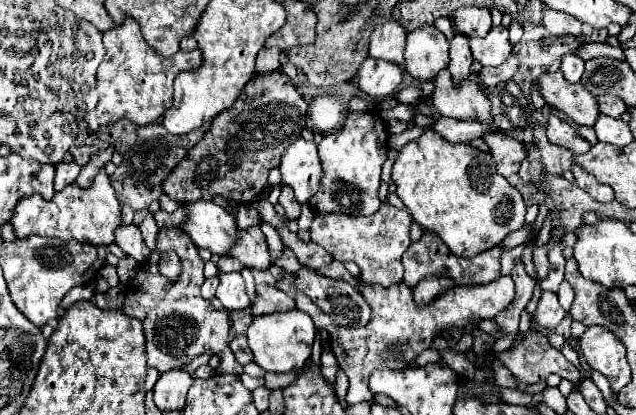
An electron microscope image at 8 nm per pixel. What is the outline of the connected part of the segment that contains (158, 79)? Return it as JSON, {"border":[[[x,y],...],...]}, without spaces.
{"border":[[[127,18],[123,24],[113,26],[103,34],[105,44],[105,58],[97,68],[97,92],[99,92],[99,104],[97,108],[85,116],[89,128],[95,132],[99,126],[111,124],[119,118],[127,118],[137,126],[155,122],[165,114],[167,108],[171,108],[173,100],[173,80],[177,72],[181,70],[193,70],[201,66],[201,52],[189,50],[189,52],[177,52],[171,58],[163,58],[153,48],[147,46],[139,32],[139,24],[135,20]]]}

